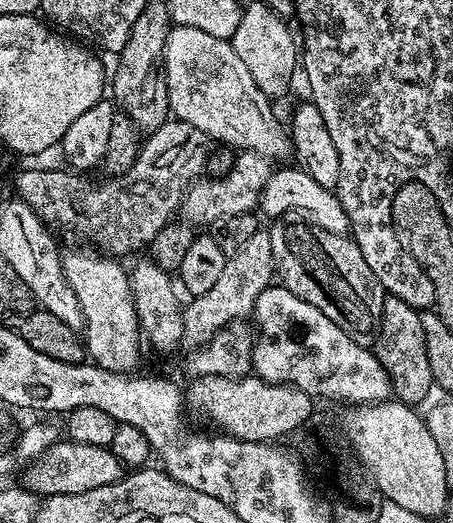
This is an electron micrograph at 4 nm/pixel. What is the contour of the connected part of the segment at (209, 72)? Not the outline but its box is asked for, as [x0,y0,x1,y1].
[163,25,291,157]

